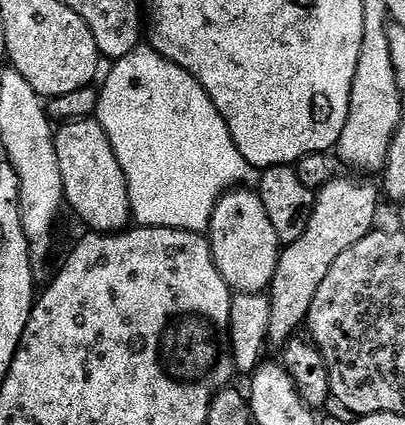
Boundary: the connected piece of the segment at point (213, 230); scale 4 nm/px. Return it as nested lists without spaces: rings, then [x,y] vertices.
[[[235,187],[223,193],[212,211],[208,240],[212,259],[216,263],[216,271],[224,275],[224,283],[228,283],[234,293],[266,293],[269,290],[272,275],[276,275],[280,242],[272,222],[268,220],[268,211],[264,211],[264,203],[253,188]]]

